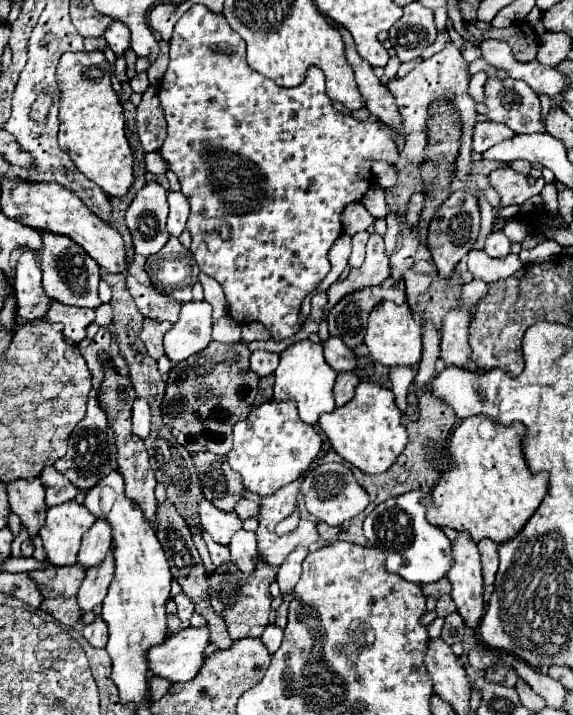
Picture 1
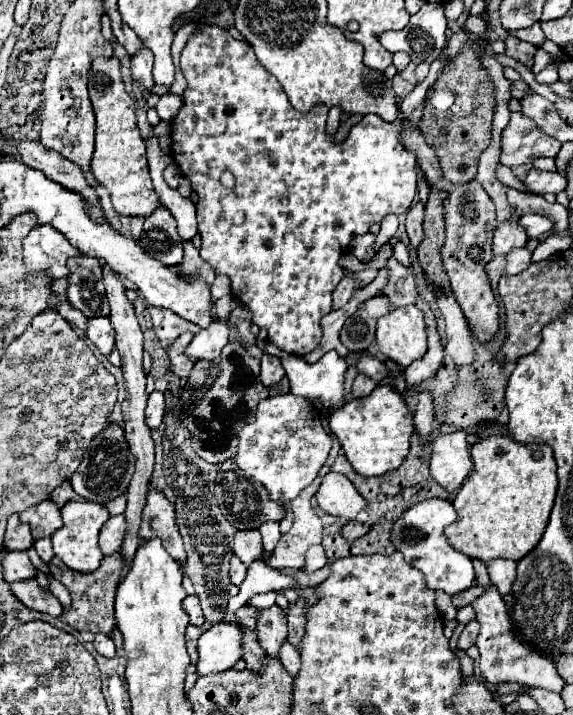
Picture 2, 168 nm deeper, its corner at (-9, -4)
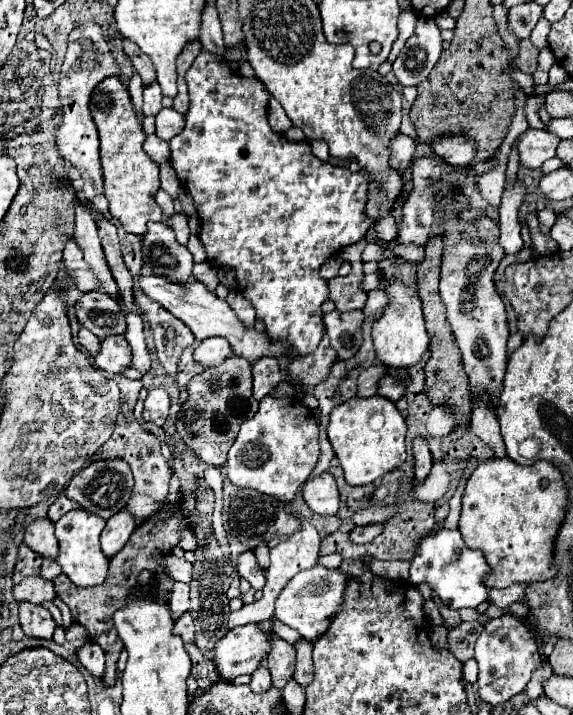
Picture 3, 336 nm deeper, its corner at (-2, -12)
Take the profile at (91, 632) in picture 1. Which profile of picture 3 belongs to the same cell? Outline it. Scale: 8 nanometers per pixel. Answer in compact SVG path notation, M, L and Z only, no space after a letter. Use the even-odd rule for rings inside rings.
M86 642L82 648L76 650L76 654L88 672L92 672L94 676L104 674L104 650L98 648L98 644Z

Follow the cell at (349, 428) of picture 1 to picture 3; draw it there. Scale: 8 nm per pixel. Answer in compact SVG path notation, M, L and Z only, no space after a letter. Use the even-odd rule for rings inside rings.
M382 396L350 398L336 406L330 414L328 440L336 452L336 458L344 470L344 478L350 486L364 486L396 470L406 460L406 422L392 400Z

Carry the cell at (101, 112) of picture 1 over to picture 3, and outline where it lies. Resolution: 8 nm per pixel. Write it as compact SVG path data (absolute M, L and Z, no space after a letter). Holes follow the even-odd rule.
M108 76L94 88L90 112L100 134L100 164L110 214L122 222L126 232L146 234L146 222L162 220L162 210L154 200L154 194L160 188L158 164L142 150L146 134L142 132L142 124L136 120L130 94L118 76Z

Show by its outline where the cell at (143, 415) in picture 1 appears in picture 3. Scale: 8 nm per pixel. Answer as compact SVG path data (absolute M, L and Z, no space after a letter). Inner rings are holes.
M164 388L150 390L148 398L144 400L144 422L152 422L156 426L162 426L170 408L170 398Z

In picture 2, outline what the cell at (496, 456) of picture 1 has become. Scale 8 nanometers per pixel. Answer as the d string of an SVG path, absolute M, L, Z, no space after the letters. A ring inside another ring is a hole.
M489 436L471 446L471 458L475 466L453 498L459 520L445 528L445 536L451 540L451 546L455 550L469 556L471 560L477 558L487 564L495 558L509 558L519 562L539 544L549 522L549 514L557 494L557 464L553 458L553 450L547 444L525 446L511 440L509 436Z

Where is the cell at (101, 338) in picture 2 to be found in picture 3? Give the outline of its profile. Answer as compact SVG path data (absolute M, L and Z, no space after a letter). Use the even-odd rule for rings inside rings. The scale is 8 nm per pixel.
M108 336L108 340L100 340L100 352L94 356L94 364L100 370L106 370L110 374L120 374L126 366L130 366L130 346L124 336Z

